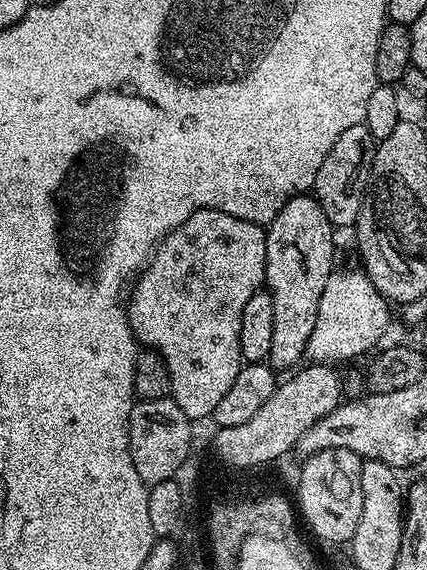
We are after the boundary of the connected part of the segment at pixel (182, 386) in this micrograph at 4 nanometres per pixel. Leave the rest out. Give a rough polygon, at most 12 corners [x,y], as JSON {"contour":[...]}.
{"contour":[[209,209],[126,303],[169,398],[209,420],[244,365],[265,230]]}

